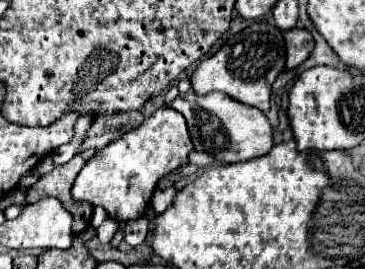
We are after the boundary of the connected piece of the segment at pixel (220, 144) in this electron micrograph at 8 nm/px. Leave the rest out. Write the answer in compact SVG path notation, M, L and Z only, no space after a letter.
M191 90L187 94L177 96L171 102L171 108L185 116L195 150L211 154L215 162L245 162L257 156L267 156L273 148L273 128L267 116L257 108L235 102L227 94L223 96L221 92L211 92L207 96L199 96Z

